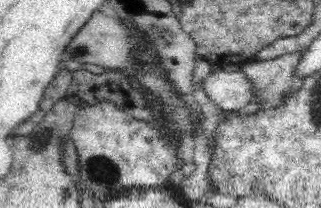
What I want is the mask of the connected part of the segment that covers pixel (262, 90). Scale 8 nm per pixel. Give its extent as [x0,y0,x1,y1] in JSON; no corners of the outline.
[237,52,305,111]

